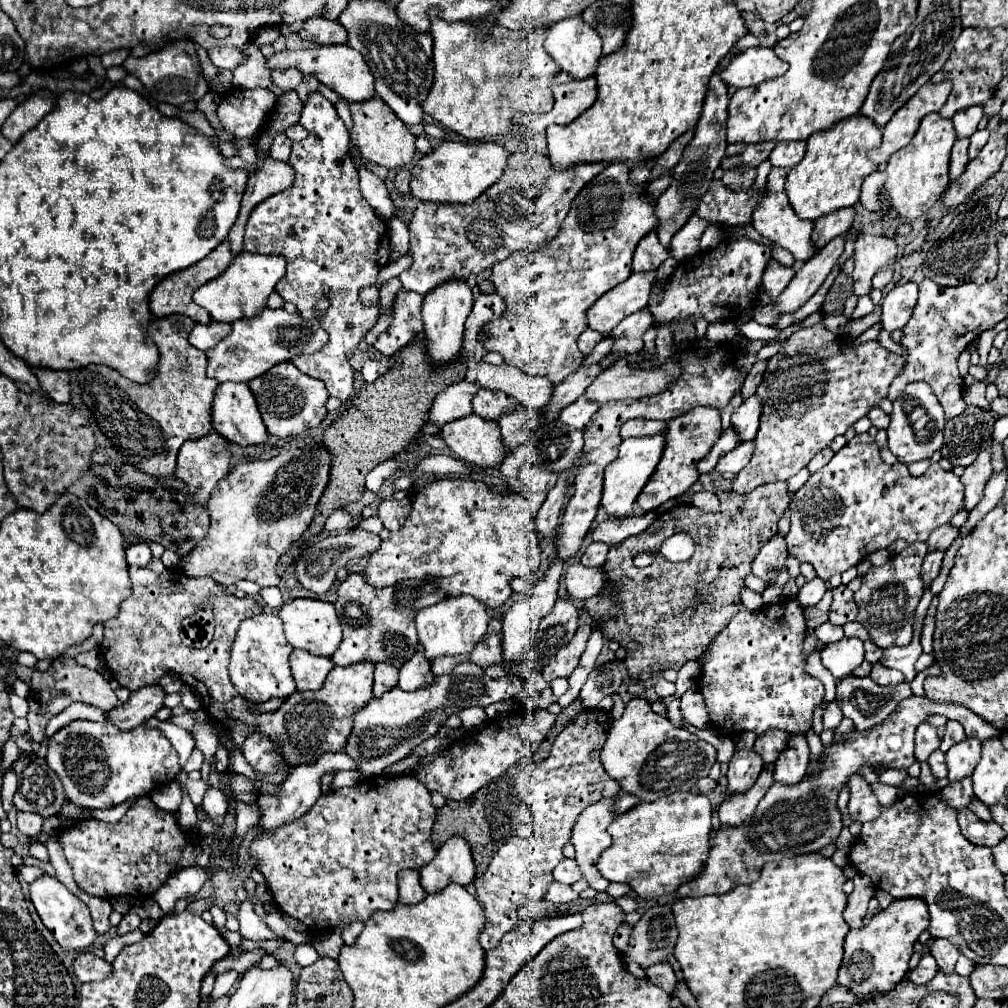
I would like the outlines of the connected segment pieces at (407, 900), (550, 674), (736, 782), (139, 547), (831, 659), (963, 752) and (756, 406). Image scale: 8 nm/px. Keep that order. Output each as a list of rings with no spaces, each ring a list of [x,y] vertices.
[[[404,870],[402,874],[398,874],[398,902],[404,902],[404,904],[418,904],[424,900],[426,892],[424,888],[420,886],[420,874],[418,870]]]
[[[584,622],[580,624],[580,628],[576,630],[576,636],[572,638],[572,642],[568,646],[564,646],[560,650],[558,656],[552,658],[552,662],[548,662],[548,666],[542,670],[544,680],[552,682],[554,678],[570,678],[570,674],[574,672],[574,668],[580,662],[582,652],[586,650],[586,642],[592,634],[592,622]]]
[[[736,750],[734,758],[728,764],[728,794],[742,794],[746,792],[756,778],[760,776],[764,762],[754,750]]]
[[[134,544],[126,550],[126,558],[128,558],[128,564],[146,566],[152,560],[152,552],[150,552],[148,544]]]
[[[842,638],[834,644],[826,644],[820,652],[824,668],[832,672],[834,678],[844,678],[852,674],[856,666],[864,662],[864,646],[858,638]]]
[[[966,738],[946,752],[946,768],[950,784],[960,778],[968,778],[972,774],[972,770],[980,762],[980,748],[982,744],[976,738]]]
[[[746,398],[732,414],[732,424],[742,440],[754,440],[760,426],[760,398]]]

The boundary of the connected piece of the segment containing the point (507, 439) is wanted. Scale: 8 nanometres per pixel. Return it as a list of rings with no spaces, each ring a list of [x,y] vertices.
[[[516,408],[514,414],[506,414],[506,418],[500,418],[502,428],[502,442],[508,446],[508,450],[516,450],[522,442],[528,440],[530,428],[536,428],[540,424],[540,412],[528,410],[528,408]]]

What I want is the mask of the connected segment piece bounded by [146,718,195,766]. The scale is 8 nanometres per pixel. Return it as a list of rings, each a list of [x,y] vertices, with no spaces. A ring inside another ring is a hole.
[[[158,718],[146,720],[146,726],[150,726],[150,728],[152,728],[152,726],[154,726],[154,728],[160,728],[160,730],[174,742],[176,748],[182,748],[182,750],[178,750],[178,756],[180,756],[180,764],[184,766],[186,760],[188,760],[190,754],[192,754],[192,750],[195,748],[195,741],[190,733],[182,730],[182,728],[176,728],[176,726],[170,724],[170,722],[160,722]]]

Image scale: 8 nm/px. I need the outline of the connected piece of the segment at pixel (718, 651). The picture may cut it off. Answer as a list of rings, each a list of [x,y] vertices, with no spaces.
[[[784,600],[780,604],[766,606],[758,612],[750,612],[746,606],[740,606],[740,612],[712,640],[708,660],[704,662],[702,676],[698,678],[698,688],[706,698],[706,706],[710,708],[710,718],[716,730],[724,734],[752,730],[760,736],[772,728],[802,734],[806,734],[812,728],[812,714],[816,706],[820,706],[824,700],[824,684],[804,670],[806,666],[806,658],[802,654],[804,636],[806,636],[804,612],[796,600]]]

